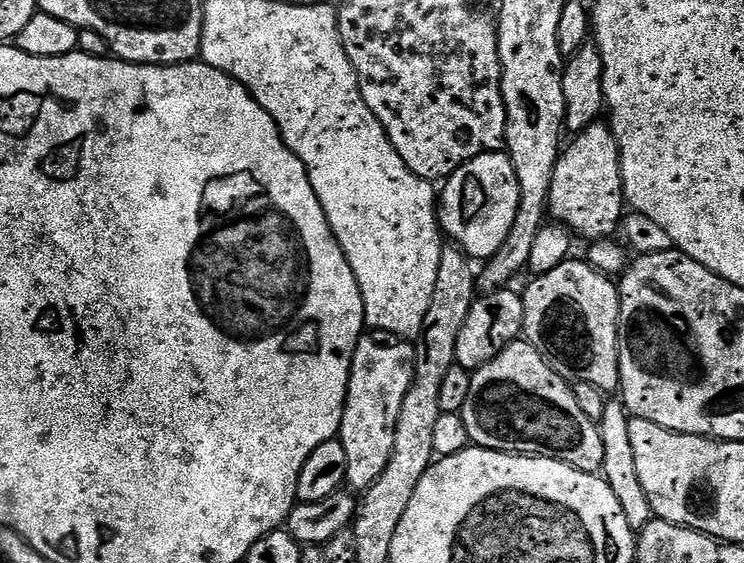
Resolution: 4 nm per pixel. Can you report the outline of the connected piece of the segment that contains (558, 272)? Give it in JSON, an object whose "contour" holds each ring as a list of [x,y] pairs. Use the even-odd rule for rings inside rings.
{"contour":[[[569,258],[562,261],[554,266],[554,270],[532,278],[528,289],[523,289],[522,336],[569,385],[585,384],[612,394],[620,387],[620,289],[603,272],[580,260]]]}

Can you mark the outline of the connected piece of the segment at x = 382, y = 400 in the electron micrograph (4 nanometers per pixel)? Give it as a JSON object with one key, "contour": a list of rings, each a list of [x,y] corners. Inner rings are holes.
{"contour":[[[388,332],[361,336],[352,352],[352,369],[338,439],[342,450],[346,452],[344,484],[353,493],[362,494],[374,486],[374,482],[384,472],[394,450],[398,410],[406,390],[412,385],[412,364],[415,360],[413,345],[407,339],[392,336]]]}

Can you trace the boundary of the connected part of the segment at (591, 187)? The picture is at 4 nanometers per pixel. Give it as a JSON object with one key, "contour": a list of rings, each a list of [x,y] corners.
{"contour":[[[597,122],[588,128],[575,133],[572,141],[567,141],[566,147],[561,151],[554,166],[554,174],[548,190],[548,209],[557,225],[568,229],[569,233],[577,237],[585,236],[588,242],[607,240],[618,228],[621,220],[626,215],[626,201],[624,187],[622,186],[622,170],[620,169],[620,147],[612,129],[607,123]]]}

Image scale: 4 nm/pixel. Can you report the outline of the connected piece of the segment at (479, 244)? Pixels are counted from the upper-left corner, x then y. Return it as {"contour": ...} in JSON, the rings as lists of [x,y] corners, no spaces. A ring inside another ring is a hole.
{"contour":[[[507,151],[484,152],[467,160],[443,181],[438,196],[440,231],[453,245],[473,261],[486,262],[506,242],[510,226],[514,226],[514,214],[518,214],[520,191],[518,174],[514,174],[512,159]]]}

